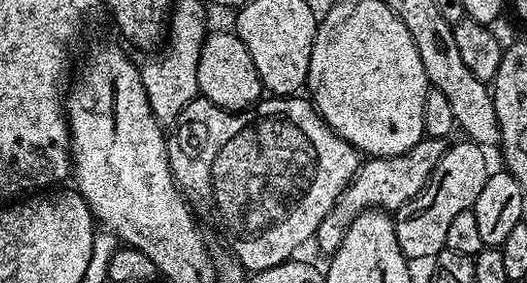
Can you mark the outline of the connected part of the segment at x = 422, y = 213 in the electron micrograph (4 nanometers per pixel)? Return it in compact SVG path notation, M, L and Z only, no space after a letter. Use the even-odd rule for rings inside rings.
M463 141L447 148L438 161L434 173L428 183L406 205L396 208L394 222L396 236L402 253L409 261L416 259L435 260L438 252L446 248L446 233L450 229L450 221L458 217L458 213L471 211L478 201L478 193L482 193L482 185L486 185L490 174L485 148L477 143Z

